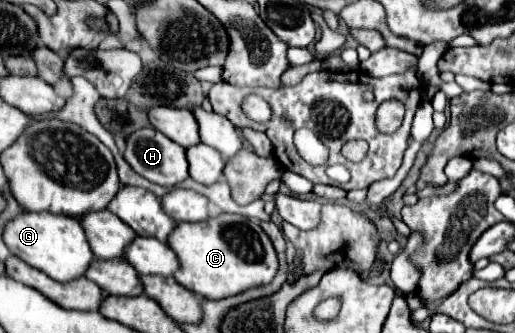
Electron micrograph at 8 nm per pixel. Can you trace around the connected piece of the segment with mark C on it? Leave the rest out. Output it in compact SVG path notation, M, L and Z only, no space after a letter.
M218 214L202 222L182 222L170 232L168 246L180 262L180 268L174 272L174 280L190 292L210 300L234 296L246 288L268 284L278 270L274 246L260 222L240 214Z

